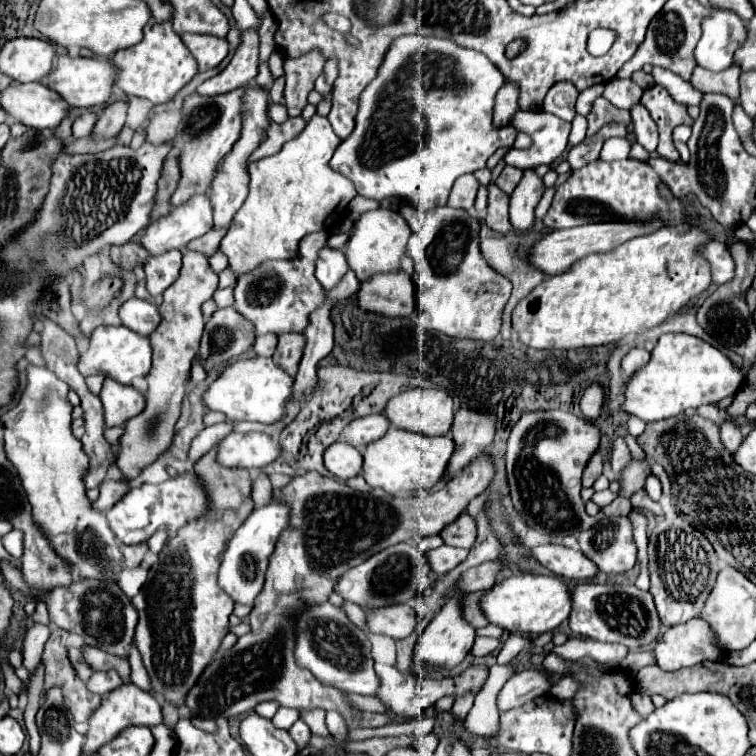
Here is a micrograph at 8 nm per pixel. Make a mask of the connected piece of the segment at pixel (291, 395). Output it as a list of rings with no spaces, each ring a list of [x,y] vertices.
[[[270,357],[238,359],[228,365],[224,373],[210,385],[204,395],[204,403],[212,411],[222,411],[228,419],[258,421],[264,425],[278,423],[286,417],[286,407],[296,399],[294,377],[278,367]]]

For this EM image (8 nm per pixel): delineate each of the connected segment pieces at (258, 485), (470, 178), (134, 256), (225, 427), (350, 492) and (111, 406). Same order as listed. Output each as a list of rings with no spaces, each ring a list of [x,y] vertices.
[[[258,473],[256,475],[256,481],[252,485],[252,499],[256,503],[256,507],[260,505],[266,505],[272,497],[272,485],[270,485],[270,479],[266,473]]]
[[[472,173],[458,177],[456,183],[454,183],[454,187],[452,187],[452,193],[450,193],[448,205],[450,205],[450,207],[472,209],[478,187],[480,187],[480,183],[478,183],[478,179],[476,179]]]
[[[130,239],[124,245],[112,245],[110,247],[110,257],[122,269],[134,269],[136,265],[142,265],[146,261],[148,251],[140,245],[138,239]]]
[[[218,423],[214,427],[206,427],[194,441],[192,441],[192,449],[190,449],[190,459],[198,461],[214,443],[222,441],[228,433],[232,431],[232,427],[228,423]]]
[[[490,449],[468,463],[458,475],[454,475],[442,489],[426,497],[392,497],[384,491],[378,499],[372,493],[362,493],[346,483],[322,477],[314,471],[294,477],[286,487],[278,491],[292,507],[290,527],[286,535],[278,539],[270,557],[266,583],[262,593],[254,599],[254,609],[248,615],[250,633],[238,637],[236,645],[224,653],[216,653],[208,667],[198,677],[196,685],[186,693],[184,705],[190,709],[190,717],[208,719],[232,719],[246,711],[252,711],[262,701],[278,701],[282,707],[334,709],[342,713],[348,727],[382,727],[390,723],[386,713],[362,713],[362,719],[354,723],[350,719],[350,707],[346,707],[342,691],[332,685],[314,679],[312,671],[296,663],[296,621],[314,605],[322,605],[334,593],[334,583],[354,565],[366,561],[370,555],[408,541],[428,535],[438,535],[446,523],[458,519],[468,503],[478,497],[492,483],[494,461]]]
[[[110,377],[104,381],[100,401],[104,405],[106,427],[126,423],[126,419],[138,415],[144,407],[144,395],[140,391],[130,385],[122,385]]]

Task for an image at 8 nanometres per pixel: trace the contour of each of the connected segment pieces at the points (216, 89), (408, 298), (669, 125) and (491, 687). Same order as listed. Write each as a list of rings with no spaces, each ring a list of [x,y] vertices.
[[[244,31],[242,43],[236,49],[232,61],[226,65],[224,71],[220,71],[212,79],[204,81],[198,87],[198,93],[200,95],[220,95],[220,93],[228,93],[232,89],[252,81],[258,73],[258,63],[260,63],[258,47],[260,47],[258,31]]]
[[[402,269],[378,273],[360,285],[358,305],[386,317],[408,317],[414,311],[414,281]]]
[[[652,85],[650,89],[644,91],[642,95],[642,105],[650,111],[652,119],[658,125],[658,133],[660,133],[660,141],[656,147],[656,153],[668,161],[678,161],[680,155],[672,143],[672,129],[676,125],[692,125],[692,119],[686,113],[684,105],[678,105],[672,101],[672,97],[668,95],[668,91],[662,85]]]
[[[492,665],[486,685],[476,695],[472,709],[464,721],[466,729],[476,735],[492,737],[500,729],[500,713],[498,713],[496,699],[506,681],[504,675],[512,675],[514,669],[510,665]]]

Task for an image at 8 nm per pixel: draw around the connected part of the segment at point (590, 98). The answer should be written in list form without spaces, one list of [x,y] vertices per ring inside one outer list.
[[[594,84],[586,91],[582,91],[578,95],[578,101],[576,101],[576,113],[580,115],[588,115],[592,111],[592,103],[596,97],[600,97],[604,92],[604,84]]]

